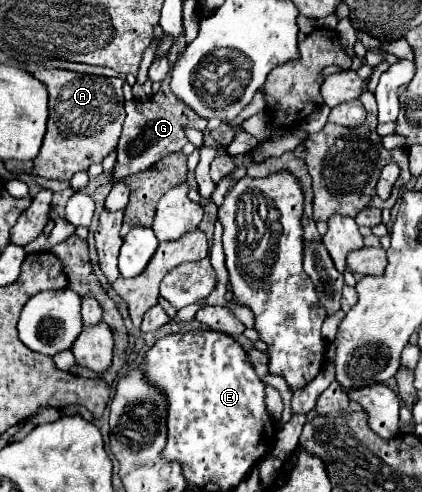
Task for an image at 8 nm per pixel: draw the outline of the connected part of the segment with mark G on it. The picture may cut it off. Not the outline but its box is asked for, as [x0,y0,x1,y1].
[112,77,208,181]

